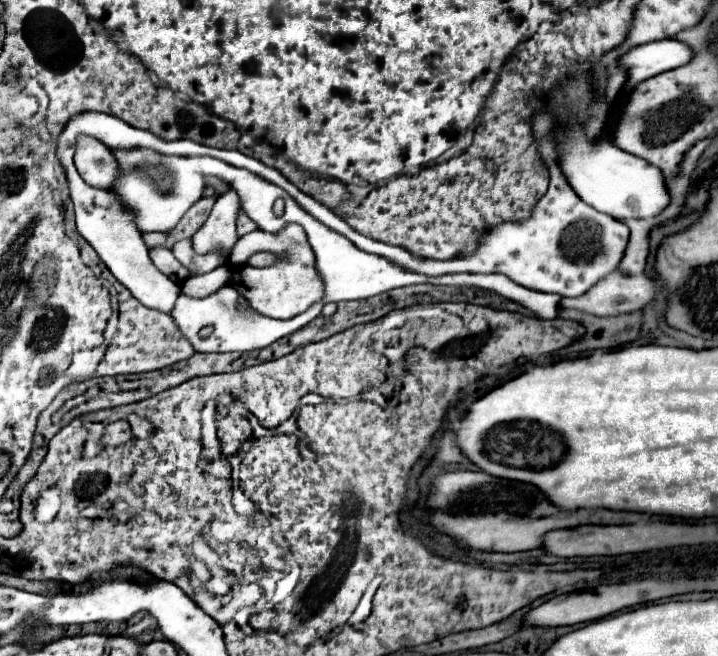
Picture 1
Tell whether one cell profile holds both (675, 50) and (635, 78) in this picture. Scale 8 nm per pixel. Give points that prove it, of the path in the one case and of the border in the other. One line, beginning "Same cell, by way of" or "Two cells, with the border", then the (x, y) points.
Same cell, by way of (655, 68)

